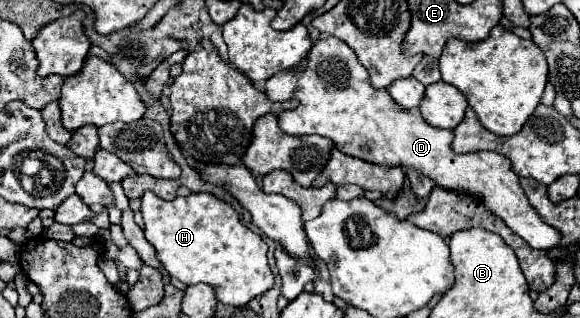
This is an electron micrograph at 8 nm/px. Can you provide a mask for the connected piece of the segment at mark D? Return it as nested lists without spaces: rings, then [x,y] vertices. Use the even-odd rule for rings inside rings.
[[[326,36],[324,40],[320,38],[310,56],[308,56],[308,66],[302,72],[278,72],[272,78],[266,80],[266,96],[270,100],[292,100],[296,98],[300,104],[294,110],[286,110],[278,116],[278,126],[292,136],[302,136],[302,134],[320,134],[328,140],[334,142],[334,146],[354,158],[372,162],[372,164],[380,164],[380,166],[402,166],[402,168],[414,168],[422,174],[426,174],[428,178],[432,178],[440,188],[446,190],[456,190],[456,192],[466,192],[466,194],[474,194],[480,200],[484,200],[484,206],[494,212],[496,216],[500,216],[506,226],[518,234],[522,240],[526,240],[532,248],[536,250],[550,250],[560,242],[560,232],[552,226],[548,226],[530,206],[518,176],[512,172],[510,168],[510,160],[498,152],[472,152],[472,154],[454,154],[450,150],[452,138],[454,134],[450,130],[438,130],[432,128],[430,124],[424,122],[424,118],[420,116],[418,108],[402,108],[398,106],[392,96],[382,88],[376,90],[370,84],[370,76],[368,70],[358,62],[356,54],[352,52],[352,48],[348,48],[348,44],[344,44],[342,40],[336,40],[334,36]]]

